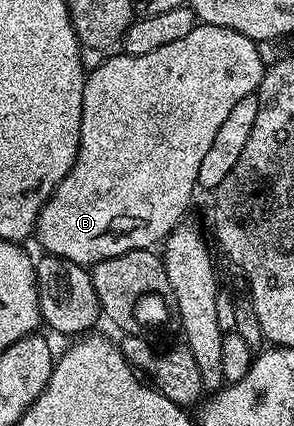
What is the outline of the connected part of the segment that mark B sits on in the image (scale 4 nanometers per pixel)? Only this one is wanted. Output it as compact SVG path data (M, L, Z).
M196 23L185 38L177 42L169 42L169 46L161 46L152 50L150 54L128 56L120 54L109 58L101 66L90 69L83 82L83 113L81 114L81 138L79 139L79 153L62 182L55 187L55 192L44 202L39 211L39 218L35 221L34 235L39 236L39 244L44 253L60 256L69 262L77 262L84 266L94 266L105 258L113 258L117 254L125 254L129 250L156 247L155 243L166 241L167 236L184 219L187 207L191 204L191 195L197 192L199 179L197 170L201 170L201 161L209 150L209 145L221 130L226 116L233 111L233 106L241 102L241 98L254 96L258 93L259 83L263 80L265 63L259 53L260 45L256 41L245 38L245 34L237 34L237 30L229 30L212 24Z

